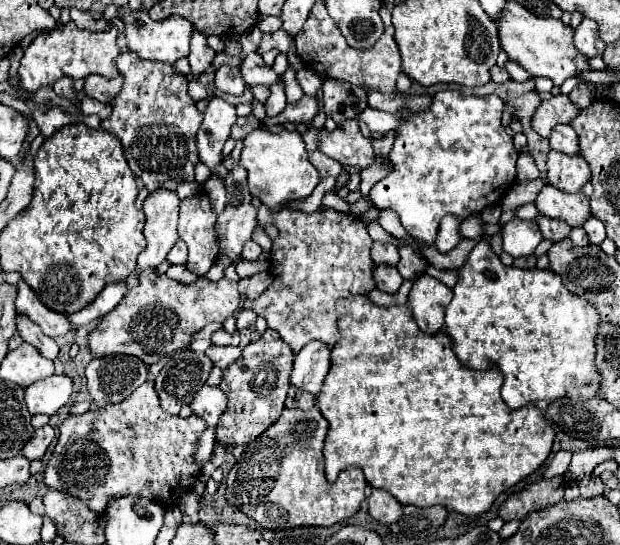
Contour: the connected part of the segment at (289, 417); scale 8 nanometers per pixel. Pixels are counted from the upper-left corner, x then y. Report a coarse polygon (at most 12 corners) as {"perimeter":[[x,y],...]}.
{"perimeter":[[283,409],[227,475],[265,529],[351,517],[367,481],[323,475],[329,423]]}

